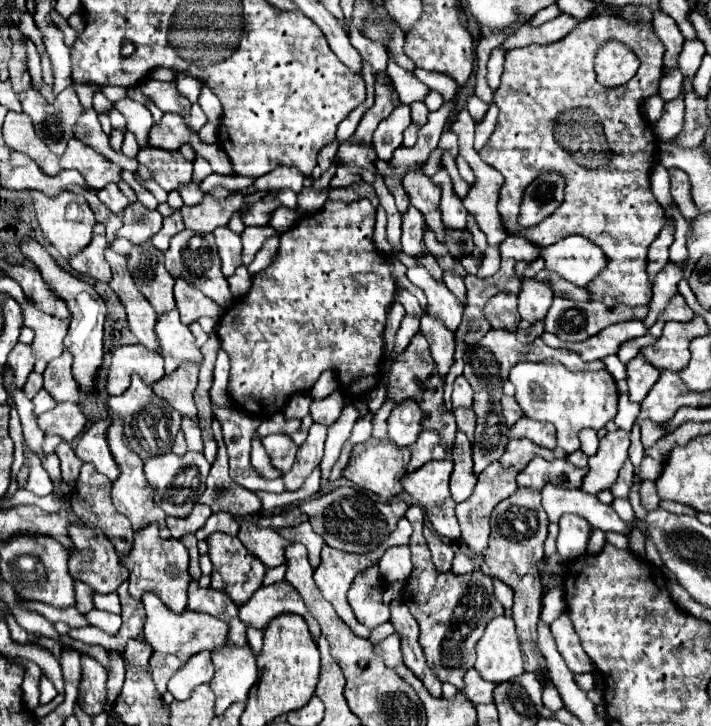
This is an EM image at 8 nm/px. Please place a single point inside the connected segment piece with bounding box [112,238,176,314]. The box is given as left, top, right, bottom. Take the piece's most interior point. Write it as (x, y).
(146, 264)

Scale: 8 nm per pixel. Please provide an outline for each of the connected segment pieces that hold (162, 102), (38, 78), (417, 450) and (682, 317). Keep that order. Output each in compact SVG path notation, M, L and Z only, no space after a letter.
M146 80L140 84L140 90L146 98L150 98L162 112L178 112L182 116L188 116L178 106L178 88L170 82L158 82L158 80Z
M26 38L26 54L28 54L28 70L30 70L30 76L34 80L34 86L40 88L44 82L42 82L42 68L40 68L40 56L36 52L36 46L30 38Z
M422 430L418 440L412 444L410 448L412 458L408 462L408 472L414 472L416 468L424 466L430 460L442 460L446 458L446 450L442 448L442 444L438 444L438 432L430 432L430 430Z
M676 294L676 296L670 300L670 304L660 312L660 316L658 316L656 324L650 328L650 332L652 332L656 338L660 338L660 336L662 336L662 328L664 328L666 322L670 322L670 320L688 322L688 320L692 320L692 318L694 318L694 312L690 310L690 306L688 306L686 300L682 298L682 294Z

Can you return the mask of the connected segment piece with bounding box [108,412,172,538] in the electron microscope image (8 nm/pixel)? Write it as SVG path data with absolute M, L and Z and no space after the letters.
M110 412L110 418L112 418L112 426L108 428L108 442L110 442L112 454L114 454L114 458L118 460L118 466L120 466L120 470L122 470L120 478L118 478L118 480L114 482L114 486L112 486L112 502L114 502L114 506L118 508L120 514L128 516L128 520L132 522L134 532L146 528L148 524L158 524L158 528L160 528L160 538L172 538L172 536L170 536L170 530L166 528L166 522L164 522L164 520L166 520L166 514L164 514L162 508L158 508L158 504L154 502L154 492L152 492L152 488L150 488L150 484L148 484L148 480L146 480L146 476L144 476L144 470L142 470L144 462L142 462L128 446L124 446L124 440L122 440L122 420L118 420L112 412Z

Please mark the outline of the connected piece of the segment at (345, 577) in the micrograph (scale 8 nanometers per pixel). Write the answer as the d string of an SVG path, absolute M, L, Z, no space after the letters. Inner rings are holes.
M324 546L322 564L316 570L316 586L320 588L322 596L334 606L336 614L344 620L344 624L356 636L362 636L362 638L368 638L370 630L356 620L356 616L346 600L346 592L348 592L354 576L365 570L370 562L372 560L368 560L365 555L355 554L354 556L354 554Z

